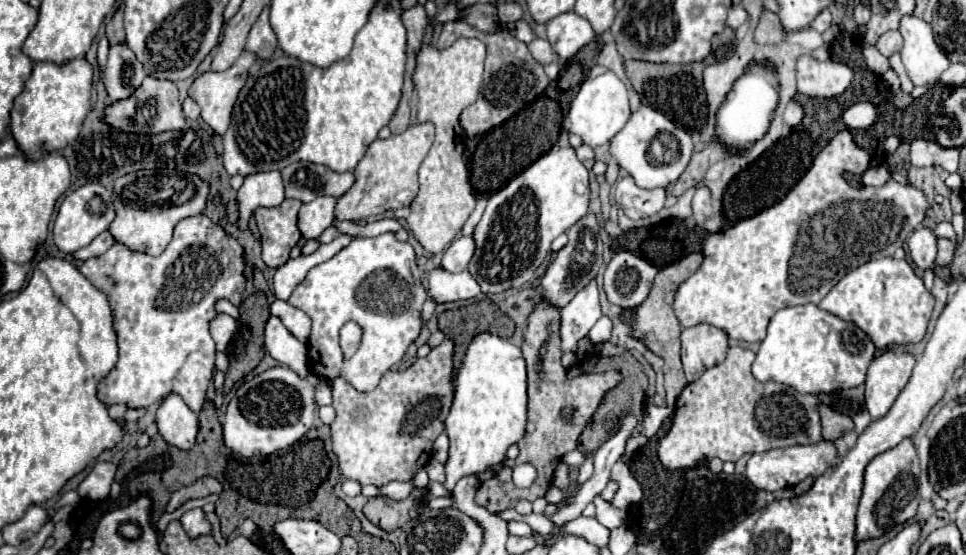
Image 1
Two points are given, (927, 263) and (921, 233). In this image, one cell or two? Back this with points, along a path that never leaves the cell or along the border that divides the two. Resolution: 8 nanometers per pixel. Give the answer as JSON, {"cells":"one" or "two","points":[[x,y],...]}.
{"cells":"one","points":[[926,264],[920,262]]}

